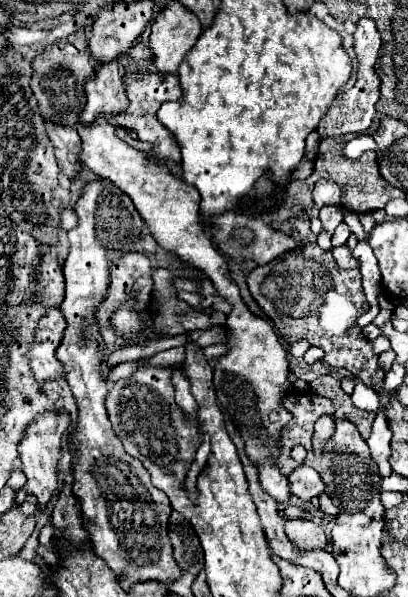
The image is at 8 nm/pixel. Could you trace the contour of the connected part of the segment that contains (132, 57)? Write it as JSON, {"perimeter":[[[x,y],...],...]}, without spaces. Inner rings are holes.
{"perimeter":[[[136,42],[132,46],[132,50],[122,56],[120,64],[124,66],[124,80],[126,80],[126,94],[130,100],[130,106],[124,114],[118,114],[114,118],[110,118],[110,122],[114,126],[122,126],[122,128],[136,128],[138,138],[142,142],[150,142],[154,144],[152,156],[156,160],[174,160],[180,162],[180,148],[176,146],[176,142],[172,140],[170,132],[164,130],[164,126],[158,122],[156,112],[162,106],[162,102],[166,100],[178,100],[182,96],[180,84],[178,84],[178,76],[176,74],[168,74],[166,78],[162,78],[162,74],[156,70],[154,62],[152,62],[152,52],[148,46],[142,46],[142,42]]]}

